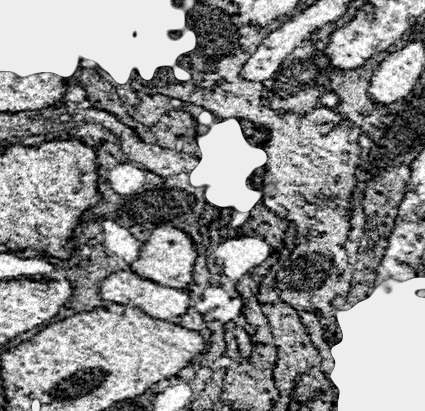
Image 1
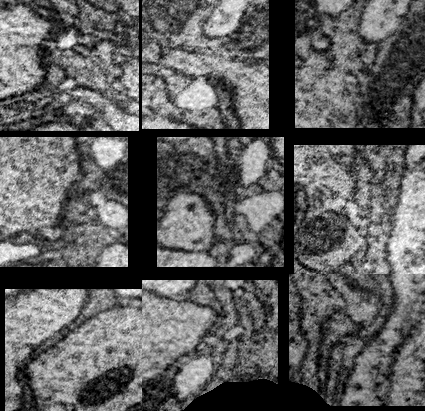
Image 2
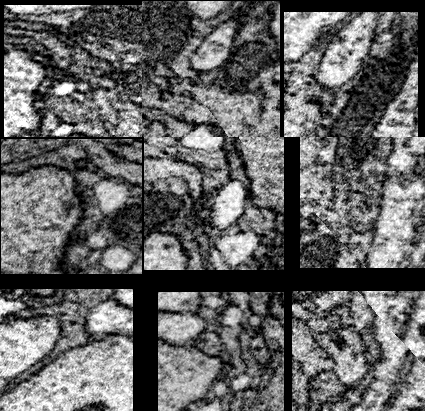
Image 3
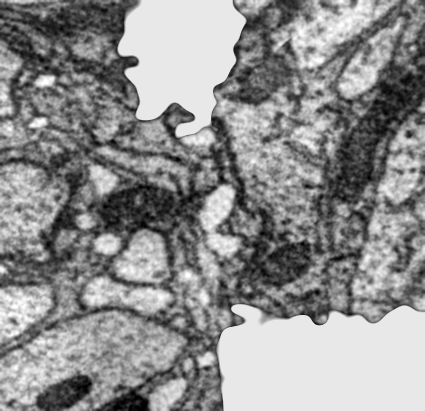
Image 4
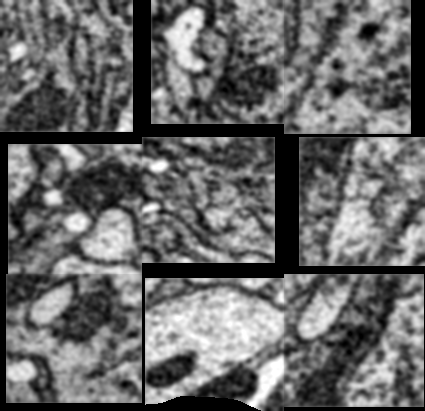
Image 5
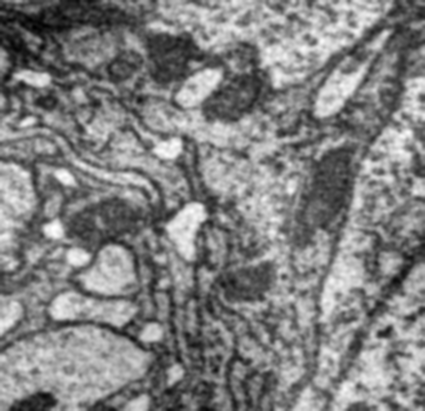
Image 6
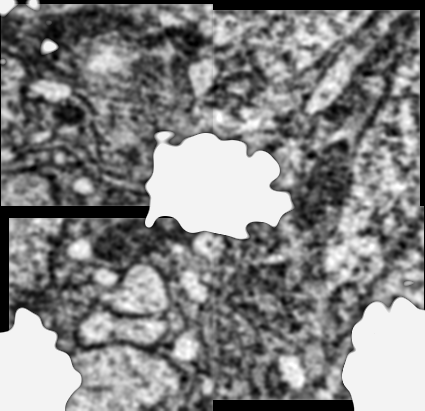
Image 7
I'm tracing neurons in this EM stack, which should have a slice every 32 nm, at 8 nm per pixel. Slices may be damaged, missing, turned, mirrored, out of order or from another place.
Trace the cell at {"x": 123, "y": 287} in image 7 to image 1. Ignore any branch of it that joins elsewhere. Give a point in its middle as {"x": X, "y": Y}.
{"x": 169, "y": 256}

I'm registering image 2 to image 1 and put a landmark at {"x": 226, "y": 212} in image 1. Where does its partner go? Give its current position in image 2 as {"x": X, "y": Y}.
{"x": 241, "y": 168}

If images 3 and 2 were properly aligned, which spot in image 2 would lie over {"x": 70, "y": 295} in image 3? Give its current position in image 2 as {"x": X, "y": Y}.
{"x": 76, "y": 239}

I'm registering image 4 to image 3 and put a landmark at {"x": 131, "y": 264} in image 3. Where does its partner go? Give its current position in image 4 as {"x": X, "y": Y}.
{"x": 121, "y": 249}

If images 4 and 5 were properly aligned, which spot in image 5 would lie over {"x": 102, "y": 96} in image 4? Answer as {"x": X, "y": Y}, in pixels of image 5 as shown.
{"x": 215, "y": 179}

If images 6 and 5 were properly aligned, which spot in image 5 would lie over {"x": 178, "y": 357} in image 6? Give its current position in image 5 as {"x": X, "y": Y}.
{"x": 19, "y": 35}

